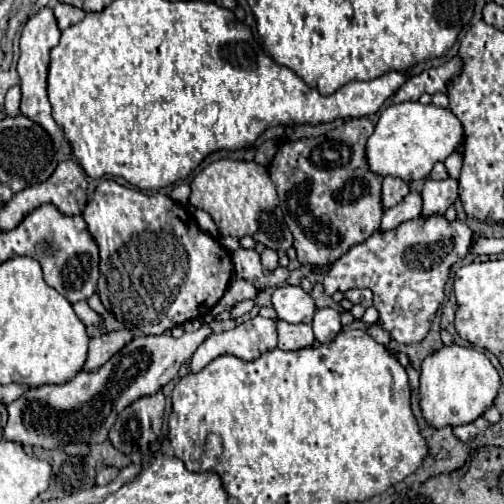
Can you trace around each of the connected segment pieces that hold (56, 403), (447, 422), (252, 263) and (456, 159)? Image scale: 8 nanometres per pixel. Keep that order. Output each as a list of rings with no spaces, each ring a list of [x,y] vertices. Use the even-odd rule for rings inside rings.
[[[202,326],[196,332],[186,332],[180,338],[172,338],[168,332],[160,336],[138,336],[98,370],[82,370],[60,386],[46,384],[28,388],[18,400],[8,404],[4,438],[20,442],[22,446],[38,446],[44,450],[62,448],[64,444],[106,442],[108,432],[116,422],[116,414],[120,414],[136,398],[154,394],[168,384],[208,336],[208,326]]]
[[[458,344],[442,346],[422,362],[420,370],[420,408],[434,428],[462,426],[480,418],[500,392],[500,374],[486,354]]]
[[[236,250],[232,252],[234,276],[251,282],[257,290],[266,290],[282,284],[289,277],[287,268],[278,266],[274,271],[267,272],[260,264],[260,254],[256,250]]]
[[[452,154],[452,156],[448,156],[446,160],[444,160],[444,164],[446,164],[446,170],[448,170],[448,174],[456,180],[458,176],[460,176],[460,168],[462,168],[462,156],[460,154]]]

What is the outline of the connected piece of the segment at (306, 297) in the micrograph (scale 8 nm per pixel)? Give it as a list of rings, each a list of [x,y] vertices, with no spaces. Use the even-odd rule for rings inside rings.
[[[300,286],[276,288],[272,294],[272,306],[280,320],[292,324],[310,324],[316,312],[312,296]]]

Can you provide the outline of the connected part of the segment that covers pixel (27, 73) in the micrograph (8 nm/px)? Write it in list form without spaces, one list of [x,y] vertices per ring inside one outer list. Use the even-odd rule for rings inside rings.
[[[46,6],[42,8],[38,14],[34,14],[32,18],[28,18],[22,38],[20,38],[20,60],[18,60],[18,74],[20,74],[20,86],[22,86],[22,104],[20,104],[20,112],[24,116],[28,116],[32,122],[40,124],[50,138],[60,146],[60,150],[64,154],[72,154],[70,142],[64,138],[64,132],[60,130],[60,126],[56,124],[56,120],[52,118],[52,106],[48,102],[48,58],[50,58],[50,50],[56,46],[56,42],[60,40],[60,30],[54,18],[54,12]]]

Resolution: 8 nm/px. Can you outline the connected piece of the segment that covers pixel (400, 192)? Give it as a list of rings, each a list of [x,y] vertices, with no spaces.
[[[390,176],[384,178],[384,182],[382,182],[382,206],[384,206],[384,210],[396,206],[406,194],[408,194],[408,184],[404,180],[390,178]]]

